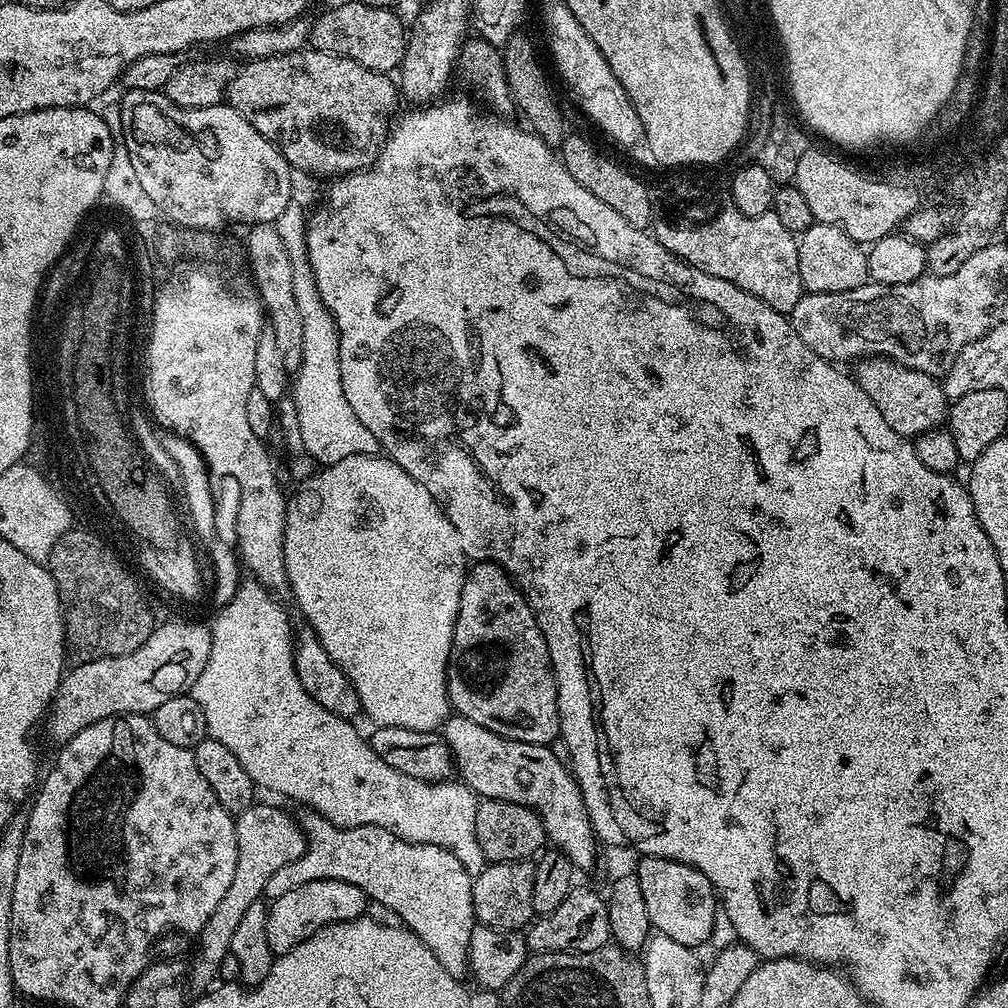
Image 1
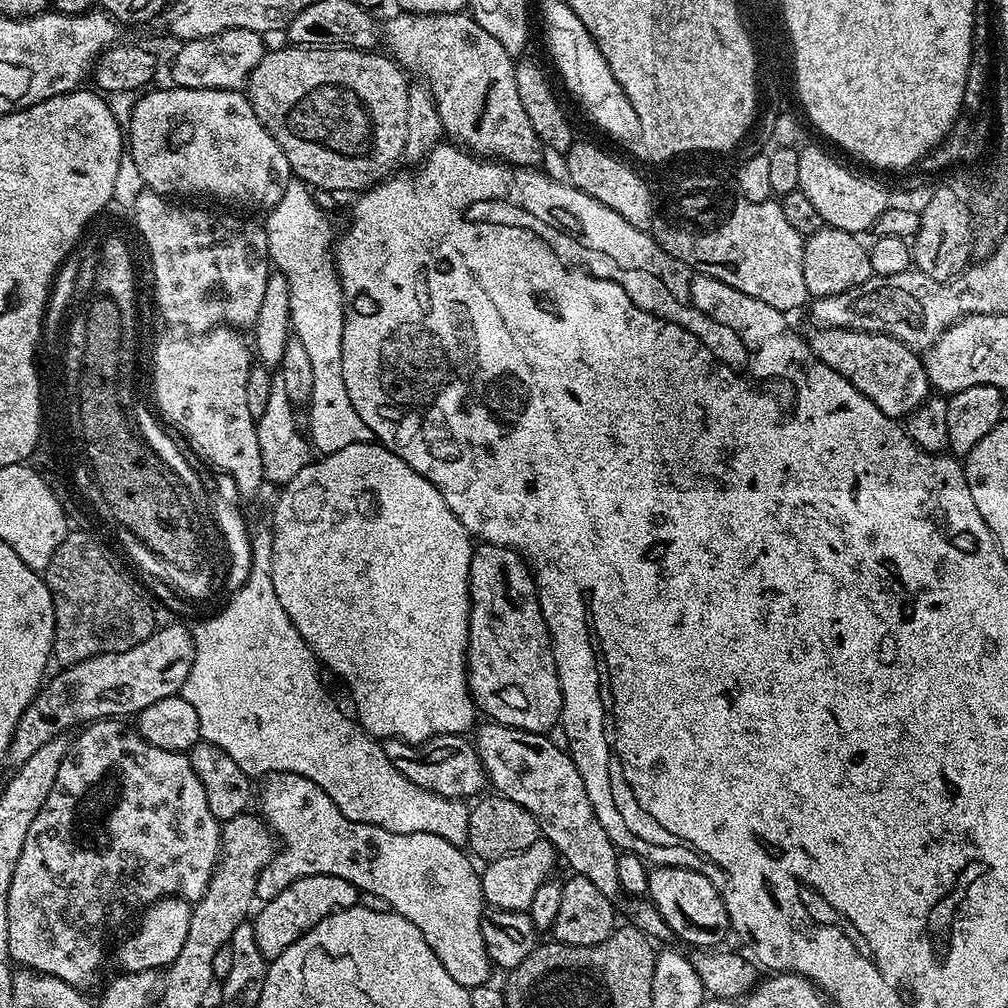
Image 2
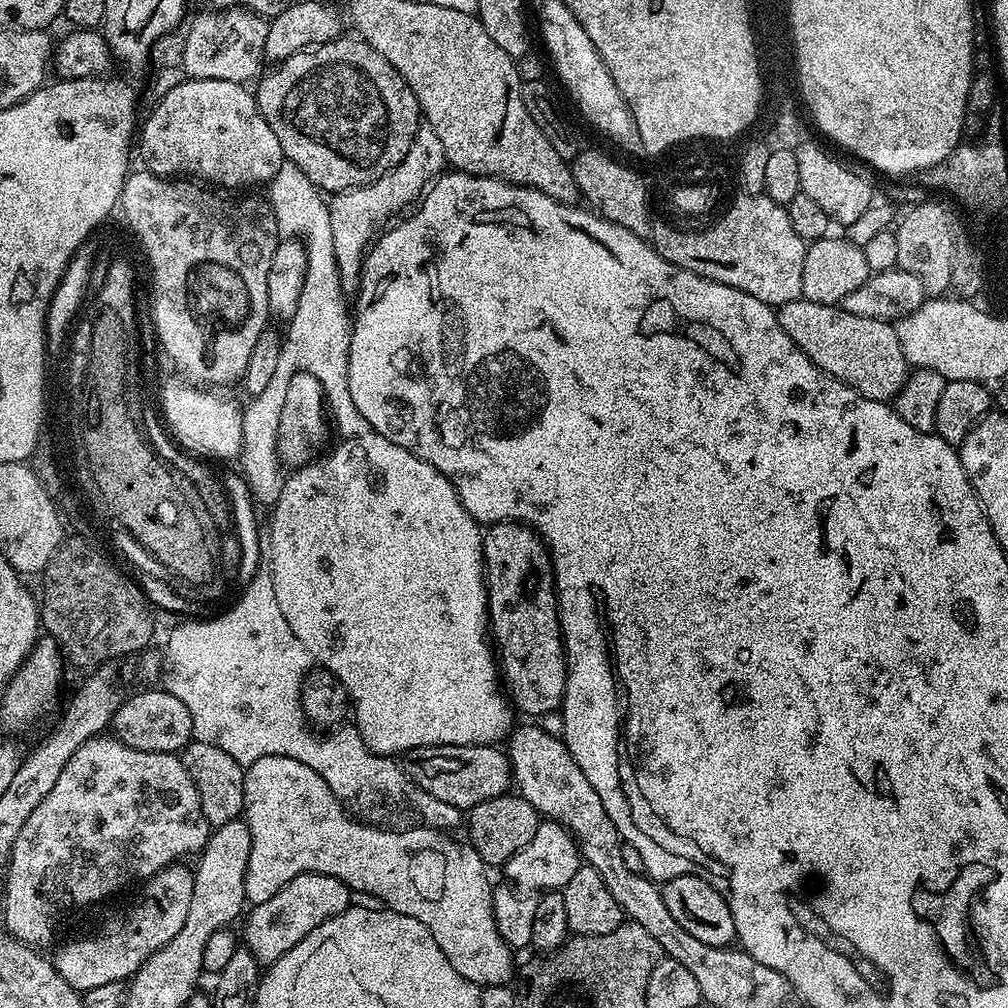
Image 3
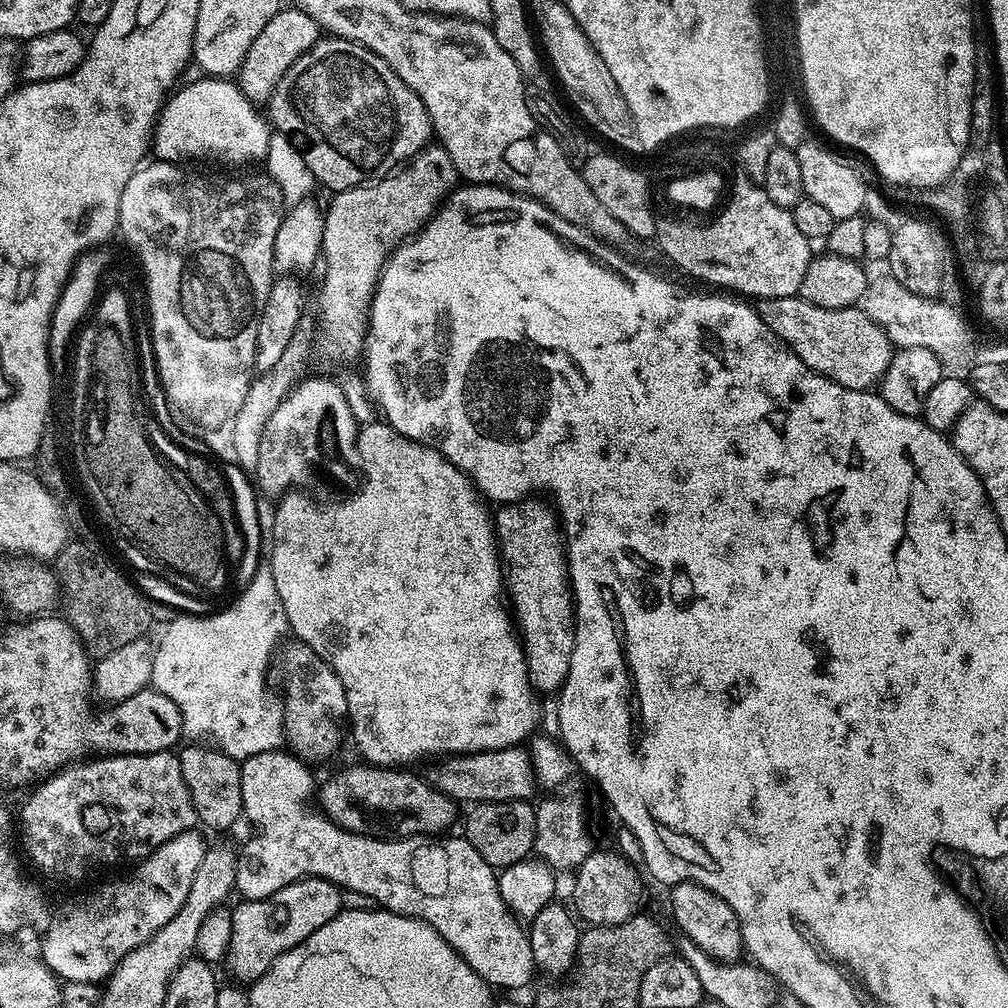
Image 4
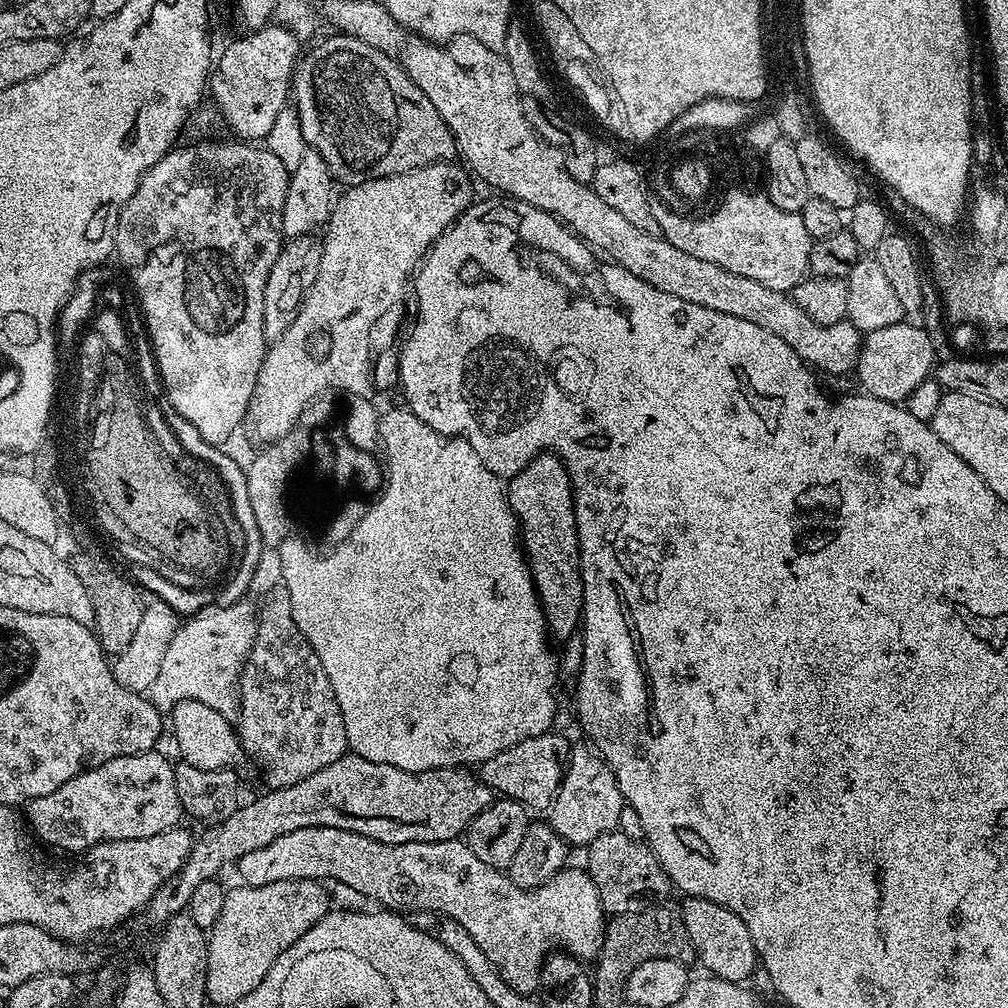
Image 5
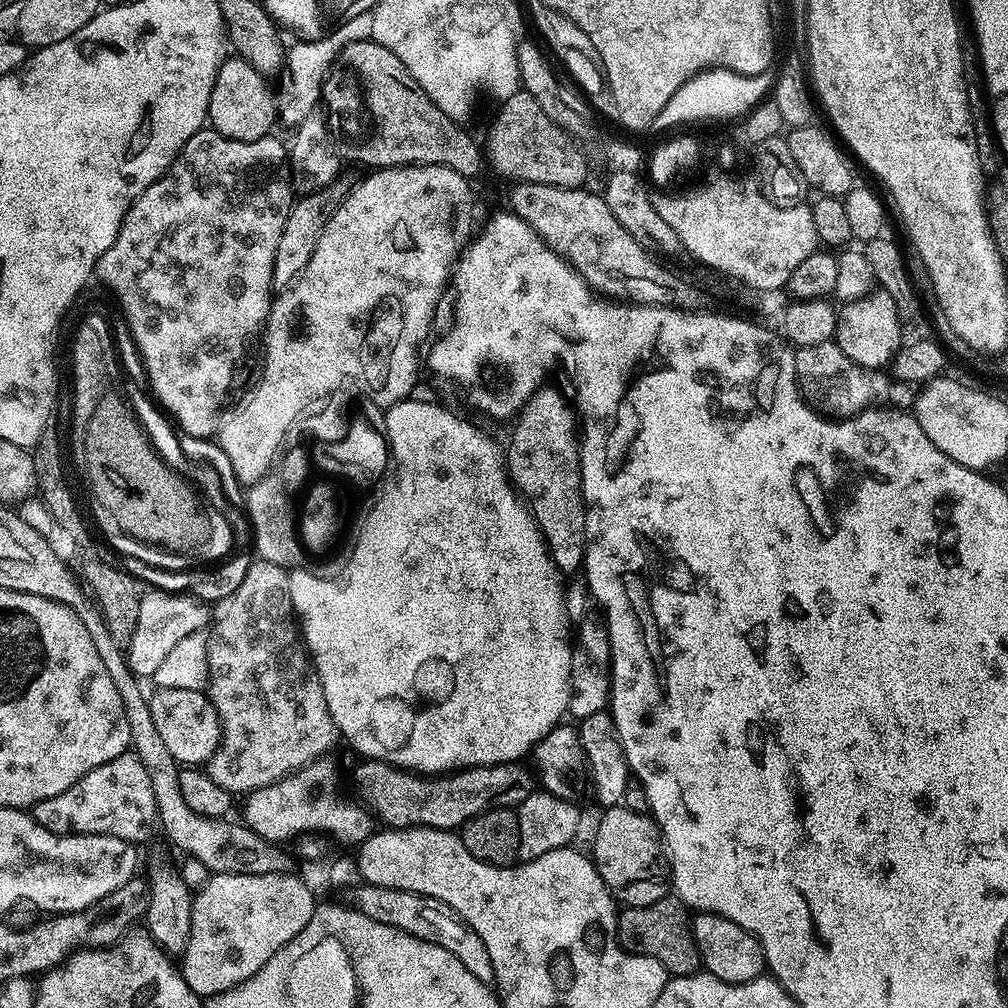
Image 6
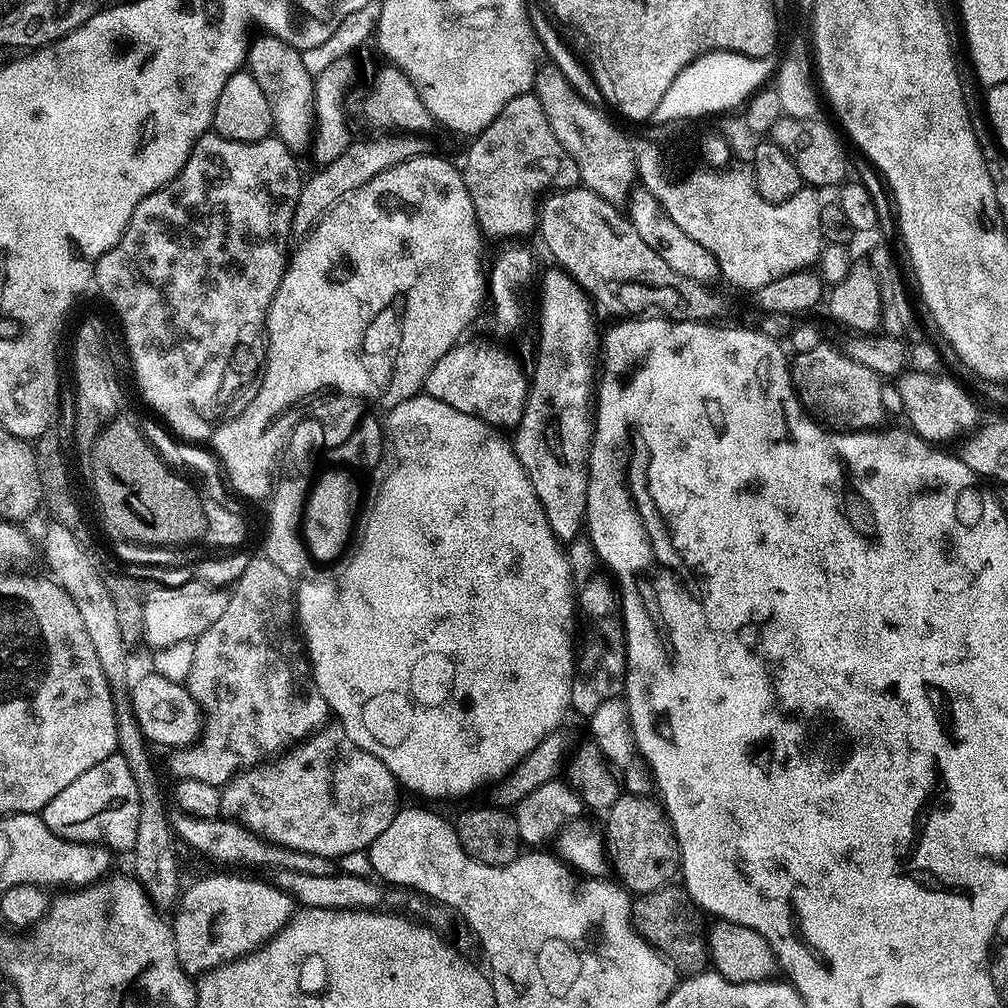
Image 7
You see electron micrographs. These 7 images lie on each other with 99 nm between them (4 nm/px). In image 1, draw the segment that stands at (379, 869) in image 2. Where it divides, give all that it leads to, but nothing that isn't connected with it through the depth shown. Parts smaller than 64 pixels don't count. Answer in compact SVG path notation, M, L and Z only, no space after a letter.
M311 810L305 811L305 816L299 817L298 823L306 837L306 847L302 858L298 858L294 862L290 862L286 866L282 866L282 870L278 870L278 874L272 875L270 882L266 882L266 890L264 896L269 901L282 898L282 894L294 890L298 886L302 886L306 882L314 882L315 880L341 880L342 882L350 882L354 886L362 889L369 901L380 902L389 910L394 910L400 919L400 924L408 928L418 938L422 938L422 942L426 942L426 946L430 946L430 954L434 954L434 958L438 958L438 962L446 970L446 974L457 978L464 978L469 975L468 951L470 950L470 934L478 927L476 919L476 911L474 910L474 894L472 893L473 873L466 870L466 866L462 866L462 862L458 862L458 858L454 858L454 854L448 850L442 850L442 846L430 846L429 844L415 844L409 840L398 838L396 833L379 828L378 826L358 826L357 828L340 828L336 824L331 824L324 816L319 816L317 812Z

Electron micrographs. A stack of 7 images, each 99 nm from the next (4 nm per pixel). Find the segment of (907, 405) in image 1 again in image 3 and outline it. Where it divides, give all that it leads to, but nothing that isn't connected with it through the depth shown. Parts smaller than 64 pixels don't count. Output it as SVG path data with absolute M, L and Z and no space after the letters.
M803 298L779 305L776 317L784 333L809 356L812 363L818 365L827 376L840 380L866 398L881 402L895 401L896 395L908 381L909 362L902 354L895 327L887 320L850 314L842 306L819 304Z

